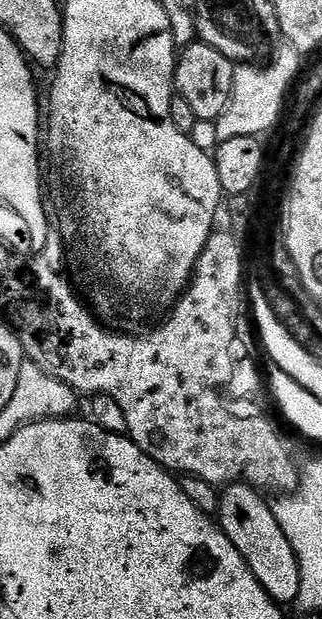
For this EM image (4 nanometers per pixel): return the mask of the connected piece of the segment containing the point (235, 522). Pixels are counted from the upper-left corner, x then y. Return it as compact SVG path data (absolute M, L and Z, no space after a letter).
M234 483L224 486L219 494L220 501L216 516L219 518L220 527L227 535L227 539L231 539L231 543L235 543L235 551L239 551L239 555L243 555L247 567L251 567L255 579L259 579L263 591L267 591L267 595L271 595L271 599L275 602L296 602L299 595L299 563L291 543L287 543L287 535L283 535L283 527L279 527L279 519L275 519L272 504L268 500L265 502L261 498L264 496L248 483Z

